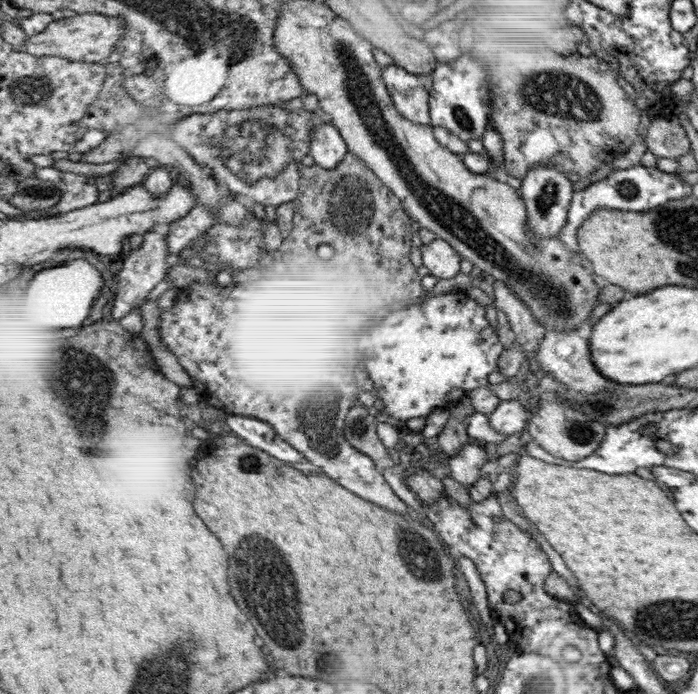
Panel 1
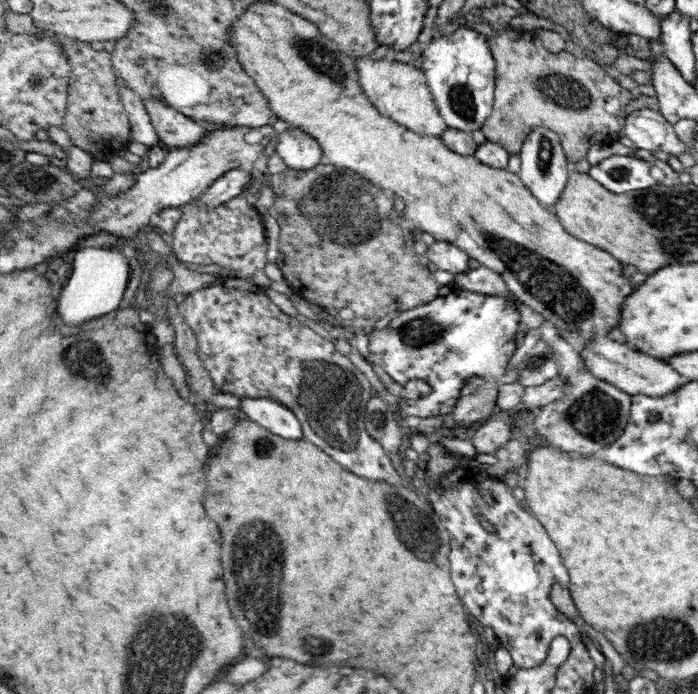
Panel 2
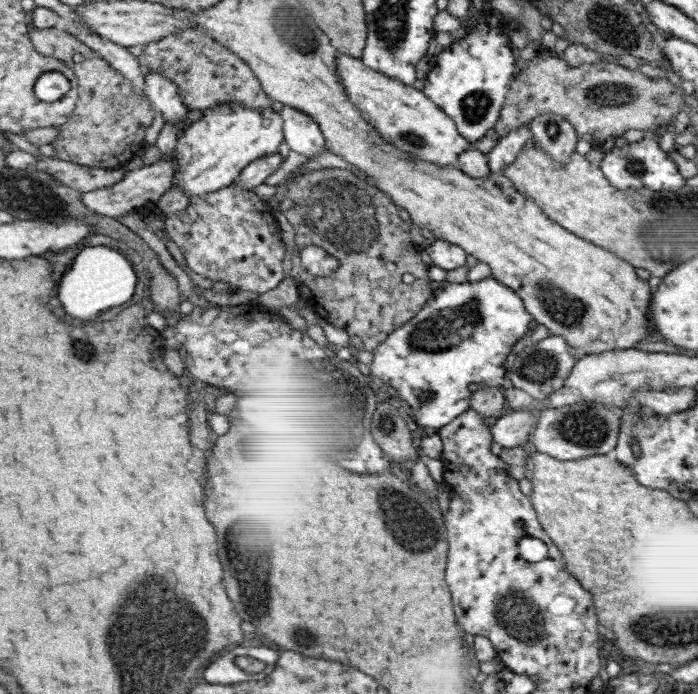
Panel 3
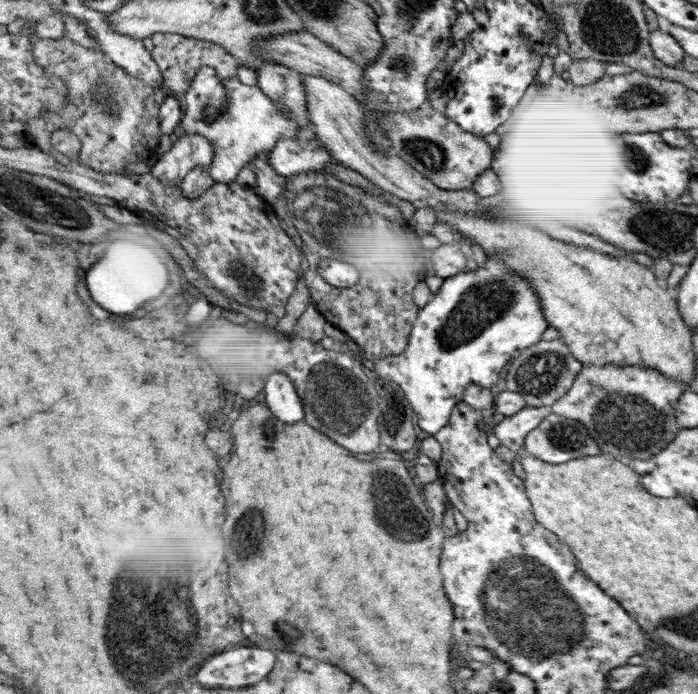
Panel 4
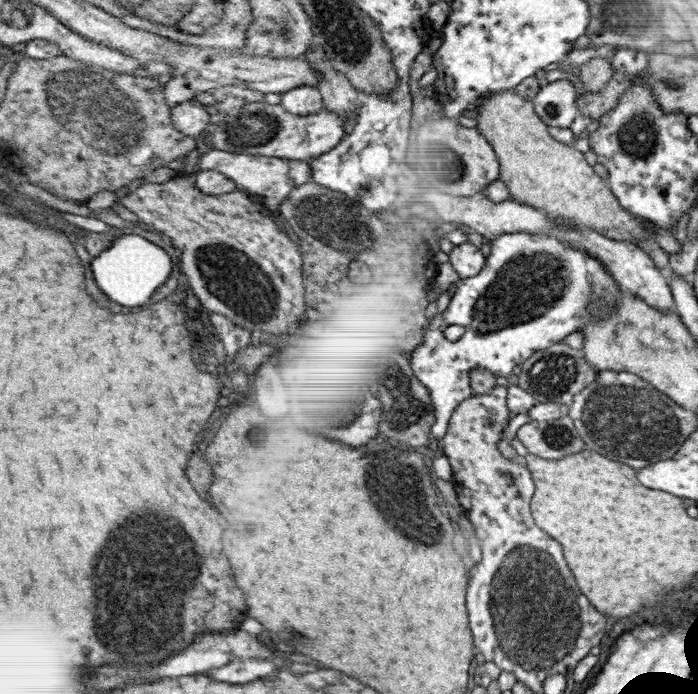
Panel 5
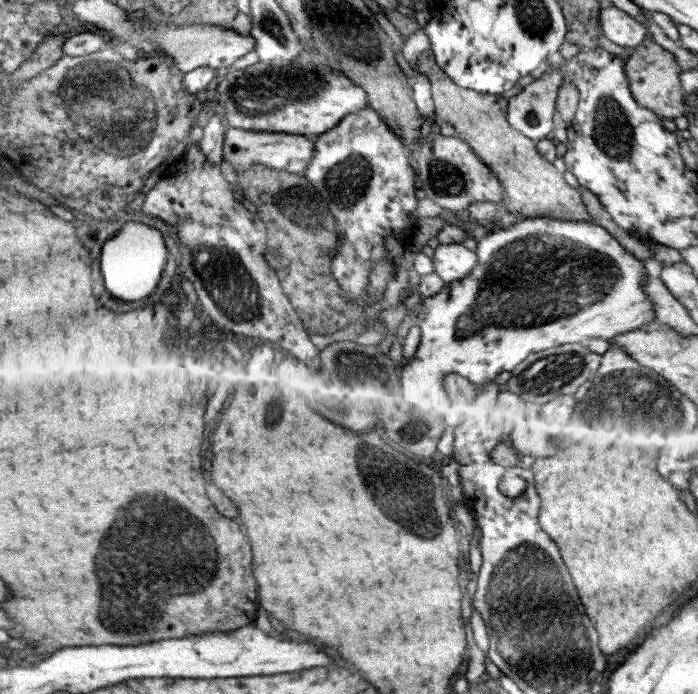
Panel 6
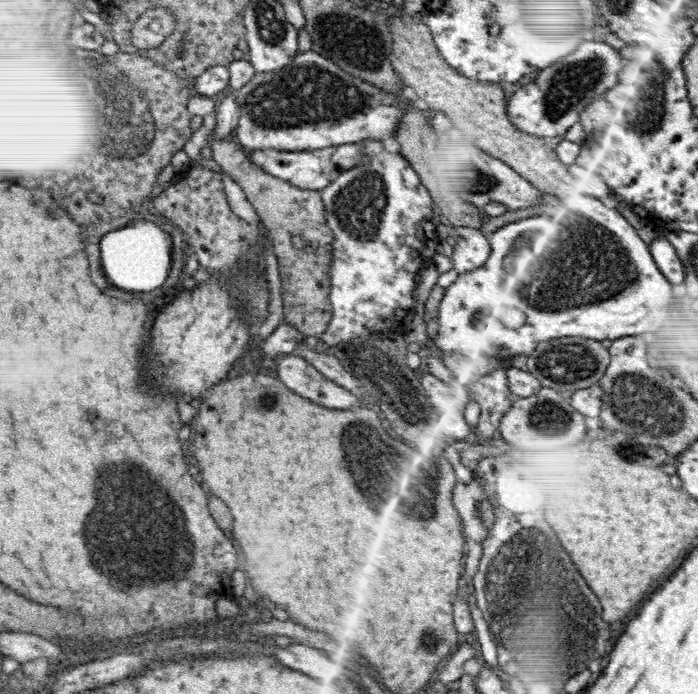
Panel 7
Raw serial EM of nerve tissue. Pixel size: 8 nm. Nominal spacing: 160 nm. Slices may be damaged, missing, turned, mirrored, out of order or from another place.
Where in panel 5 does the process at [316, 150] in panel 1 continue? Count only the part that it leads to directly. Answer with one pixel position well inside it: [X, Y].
[306, 101]

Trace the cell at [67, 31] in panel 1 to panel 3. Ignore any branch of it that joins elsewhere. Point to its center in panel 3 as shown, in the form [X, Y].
[591, 298]

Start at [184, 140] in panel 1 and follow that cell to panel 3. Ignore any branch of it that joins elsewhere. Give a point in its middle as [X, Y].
[165, 94]

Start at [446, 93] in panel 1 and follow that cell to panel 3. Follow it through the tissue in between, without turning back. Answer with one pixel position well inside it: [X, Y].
[470, 80]

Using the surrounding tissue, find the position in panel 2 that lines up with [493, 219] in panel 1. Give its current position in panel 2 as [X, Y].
[495, 214]

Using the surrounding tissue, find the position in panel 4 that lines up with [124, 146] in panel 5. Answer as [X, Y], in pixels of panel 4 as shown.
[127, 132]

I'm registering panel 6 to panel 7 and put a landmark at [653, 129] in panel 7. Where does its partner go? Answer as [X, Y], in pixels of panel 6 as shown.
[625, 141]

